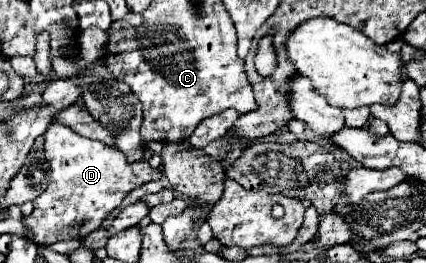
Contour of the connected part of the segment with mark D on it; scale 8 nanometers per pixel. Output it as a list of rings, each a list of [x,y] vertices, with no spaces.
[[[60,122],[48,126],[44,154],[50,164],[50,182],[42,196],[34,200],[34,212],[24,218],[30,240],[42,244],[86,238],[102,226],[108,212],[120,206],[130,190],[162,178],[160,168],[152,168],[144,160],[130,164],[118,148],[84,138]]]

